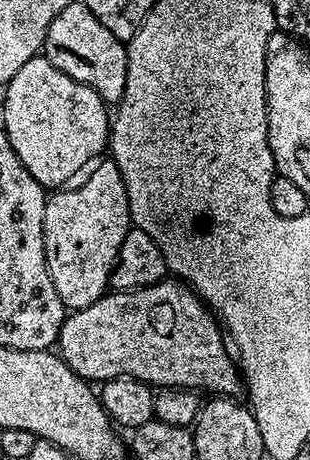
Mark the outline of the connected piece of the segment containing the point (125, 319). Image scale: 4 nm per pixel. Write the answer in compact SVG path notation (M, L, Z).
M165 279L147 285L141 289L130 289L127 291L109 291L104 296L99 297L94 303L90 303L90 307L85 309L77 309L69 312L65 316L62 327L60 328L60 339L58 342L58 356L63 359L78 374L89 383L103 383L109 381L111 377L133 377L145 384L153 387L163 387L166 389L190 389L193 391L201 391L200 389L209 389L212 395L236 395L241 392L242 377L238 372L237 362L234 360L233 354L230 352L229 346L226 344L225 334L222 332L222 326L215 313L188 288L187 285L176 279Z

